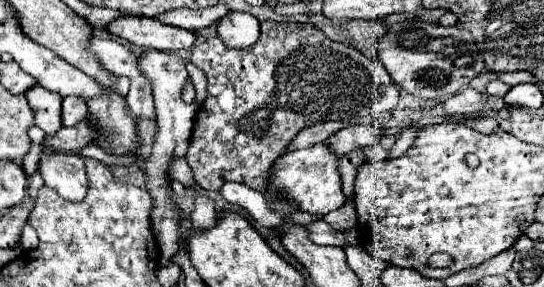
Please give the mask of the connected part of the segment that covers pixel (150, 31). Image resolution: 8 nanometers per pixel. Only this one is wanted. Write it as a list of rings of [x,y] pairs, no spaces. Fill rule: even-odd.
[[[150,17],[116,19],[106,29],[114,31],[114,35],[122,35],[122,39],[132,45],[160,49],[160,51],[192,49],[194,41],[198,39],[198,35],[194,31],[170,27],[164,23],[158,23],[158,19],[150,19]]]

